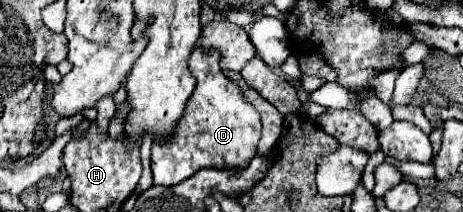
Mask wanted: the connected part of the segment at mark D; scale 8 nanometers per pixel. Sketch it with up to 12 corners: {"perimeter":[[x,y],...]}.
{"perimeter":[[192,52],[196,90],[172,144],[152,150],[154,185],[202,166],[242,172],[260,116],[218,52]]}

